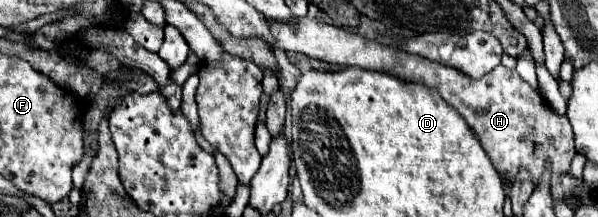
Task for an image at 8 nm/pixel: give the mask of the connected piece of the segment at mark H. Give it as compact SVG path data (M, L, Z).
M302 17L298 19L296 27L286 27L286 23L270 21L270 27L274 31L278 49L300 51L312 59L322 59L328 63L356 65L362 69L366 67L370 71L388 73L404 81L424 83L436 89L442 95L442 99L448 101L448 105L452 105L466 119L466 123L482 143L484 151L492 159L494 167L498 171L508 173L512 181L520 167L526 167L534 175L534 181L538 181L538 177L544 171L544 163L550 163L550 167L554 169L552 175L554 201L564 201L566 197L570 197L570 191L582 185L574 183L574 179L568 177L570 161L576 155L570 121L564 115L556 115L516 71L510 71L500 65L492 71L492 75L486 75L486 79L474 81L442 63L430 63L428 59L422 59L418 55L406 55L398 49L380 45L376 41L368 41L362 35L348 33L340 27L326 25L316 19Z

